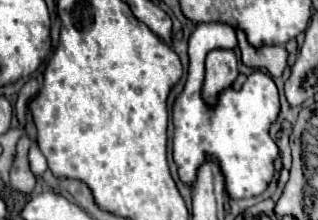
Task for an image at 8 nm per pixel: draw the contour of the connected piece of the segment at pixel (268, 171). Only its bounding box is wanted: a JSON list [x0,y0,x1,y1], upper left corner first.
[172,21,280,199]

